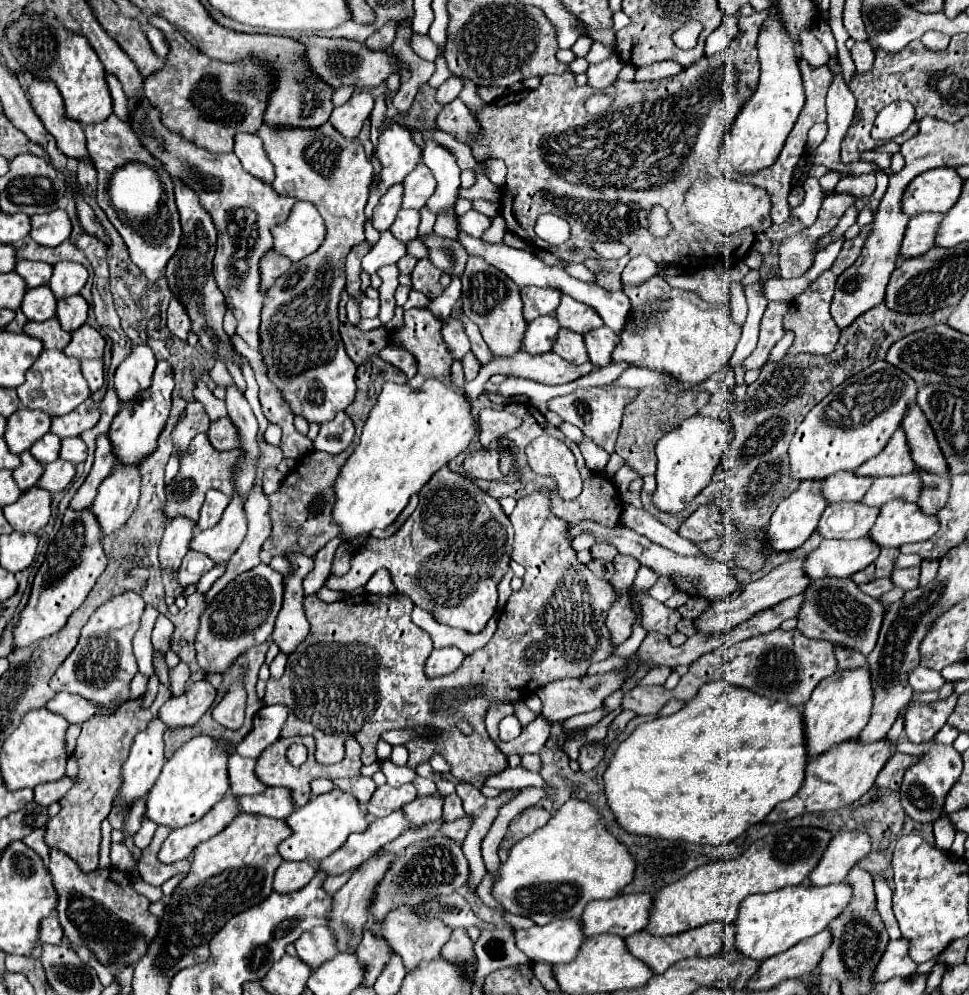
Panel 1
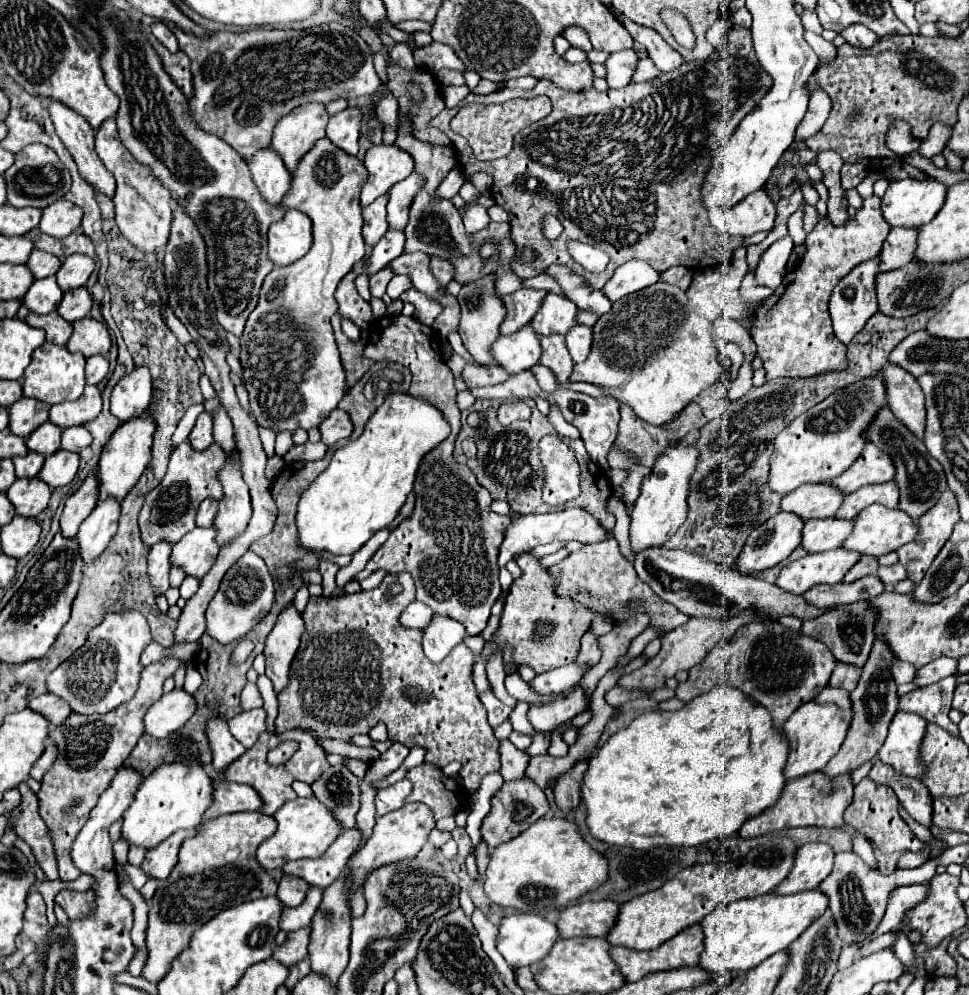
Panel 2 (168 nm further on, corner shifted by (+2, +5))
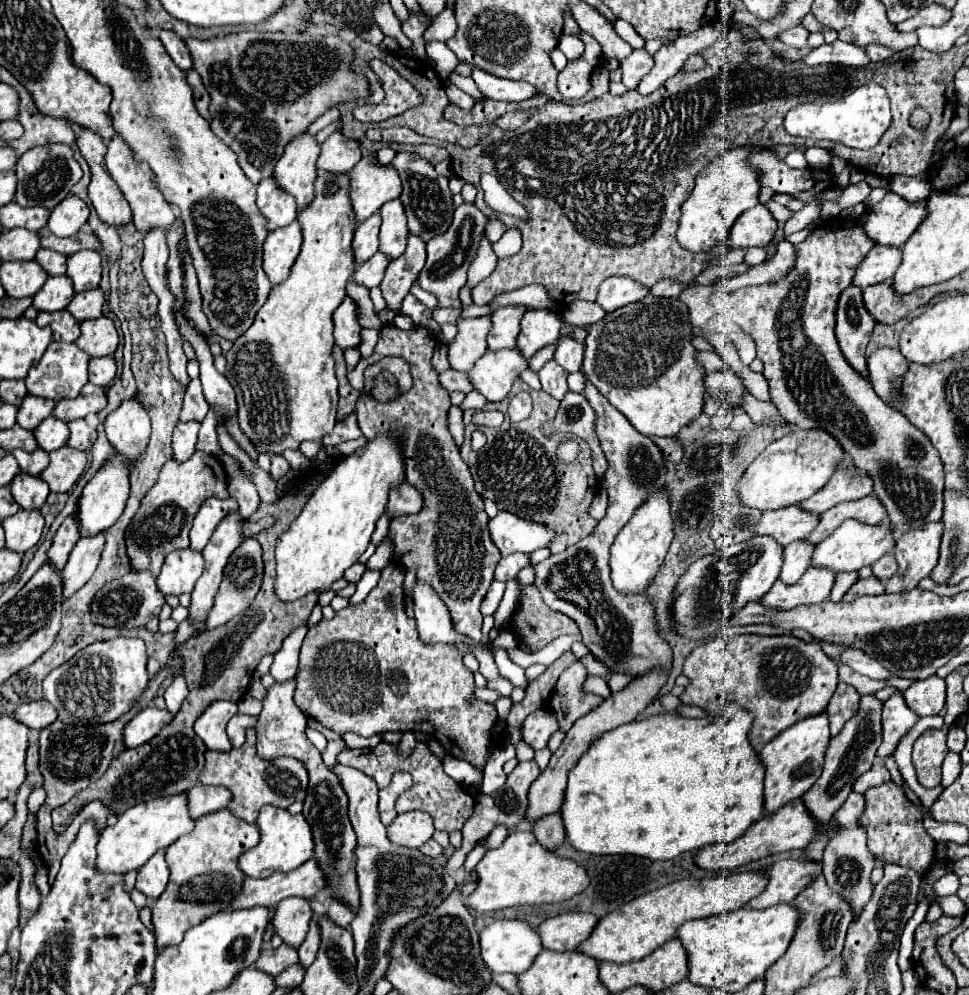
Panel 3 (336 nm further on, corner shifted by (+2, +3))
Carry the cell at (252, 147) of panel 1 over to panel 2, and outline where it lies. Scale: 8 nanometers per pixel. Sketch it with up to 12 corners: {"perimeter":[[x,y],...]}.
{"perimeter":[[272,147],[256,151],[248,169],[262,197],[278,205],[290,173]]}

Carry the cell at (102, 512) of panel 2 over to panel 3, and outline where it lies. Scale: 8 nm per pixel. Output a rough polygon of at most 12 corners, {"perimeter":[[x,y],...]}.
{"perimeter":[[104,533],[80,539],[62,569],[72,597],[96,571]]}

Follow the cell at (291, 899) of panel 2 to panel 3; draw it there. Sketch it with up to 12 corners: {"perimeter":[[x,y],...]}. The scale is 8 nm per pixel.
{"perimeter":[[290,897],[272,923],[286,945],[298,949],[308,933],[310,903]]}

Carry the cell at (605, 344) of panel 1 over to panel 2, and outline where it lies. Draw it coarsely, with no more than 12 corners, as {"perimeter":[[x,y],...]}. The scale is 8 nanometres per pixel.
{"perimeter":[[590,325],[566,333],[566,345],[574,363],[590,355]]}

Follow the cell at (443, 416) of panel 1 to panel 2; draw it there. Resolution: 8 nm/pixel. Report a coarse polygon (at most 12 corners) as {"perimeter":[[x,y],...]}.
{"perimeter":[[386,399],[298,503],[300,545],[352,555],[394,521],[450,437],[428,399]]}

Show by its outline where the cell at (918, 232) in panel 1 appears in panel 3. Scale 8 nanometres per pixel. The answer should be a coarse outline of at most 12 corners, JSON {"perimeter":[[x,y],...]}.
{"perimeter":[[872,247],[852,285],[866,289],[896,273],[900,249]]}

